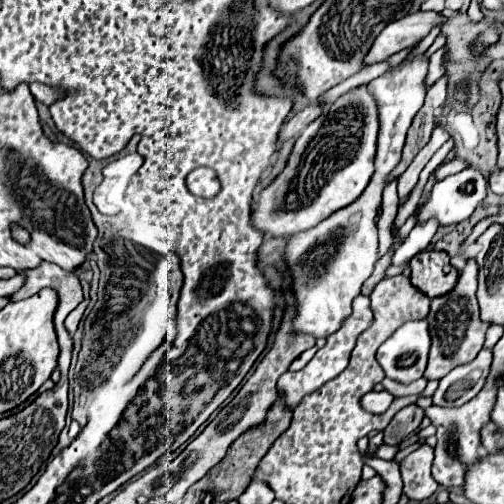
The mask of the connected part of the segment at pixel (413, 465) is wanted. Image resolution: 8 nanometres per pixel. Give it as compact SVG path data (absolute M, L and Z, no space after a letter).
M427 444L411 452L401 462L401 476L405 482L403 492L409 496L409 500L423 502L437 490L437 482L433 482L431 476L431 462L433 462L433 448Z

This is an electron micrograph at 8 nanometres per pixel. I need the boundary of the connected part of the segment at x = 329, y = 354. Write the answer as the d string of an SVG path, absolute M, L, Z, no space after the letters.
M359 294L359 296L353 300L353 314L343 322L341 330L337 330L335 334L331 334L331 336L327 338L325 346L317 350L317 354L309 360L309 364L307 364L303 370L299 370L299 372L285 372L285 374L279 378L277 386L279 386L281 392L285 392L285 402L287 402L287 406L289 406L291 410L295 410L297 402L301 402L301 398L303 398L305 394L311 394L313 390L321 388L325 382L333 380L335 376L339 376L339 374L347 368L347 362L349 362L351 350L353 350L353 346L355 346L355 340L357 340L359 334L369 326L371 318L373 318L373 312L371 312L371 306L369 306L369 298L363 296L363 294Z

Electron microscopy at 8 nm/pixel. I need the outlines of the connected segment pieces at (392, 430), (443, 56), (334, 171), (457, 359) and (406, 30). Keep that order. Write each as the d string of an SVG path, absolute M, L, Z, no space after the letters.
M411 404L411 406L399 410L393 416L391 424L383 430L383 442L389 446L399 446L409 434L413 434L419 428L423 416L425 416L425 412L417 404Z
M447 46L439 48L429 58L429 74L427 74L427 86L431 86L435 80L439 80L445 74L445 60L447 60Z
M367 86L339 96L329 112L315 118L297 138L285 170L261 190L253 210L253 226L267 236L293 236L317 226L339 208L355 202L367 188L375 166L379 116Z
M469 260L465 270L459 276L457 286L453 288L453 294L445 294L445 298L433 298L431 312L427 316L429 332L431 332L429 364L423 374L427 380L441 380L455 366L475 360L475 356L483 348L485 332L489 326L485 326L485 322L481 322L477 318L475 292L477 292L477 264L473 260Z
M415 12L415 14L407 14L401 20L391 22L375 38L371 50L363 58L363 64L369 66L369 64L387 60L389 56L397 54L399 50L405 50L405 48L413 46L415 42L423 40L433 26L443 24L443 22L445 22L445 18L439 16L437 12Z

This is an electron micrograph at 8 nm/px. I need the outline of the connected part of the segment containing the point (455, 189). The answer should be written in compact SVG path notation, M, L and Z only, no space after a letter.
M465 168L463 172L447 176L433 186L427 204L417 216L417 222L437 216L441 226L459 224L473 214L485 196L487 178L475 168Z

